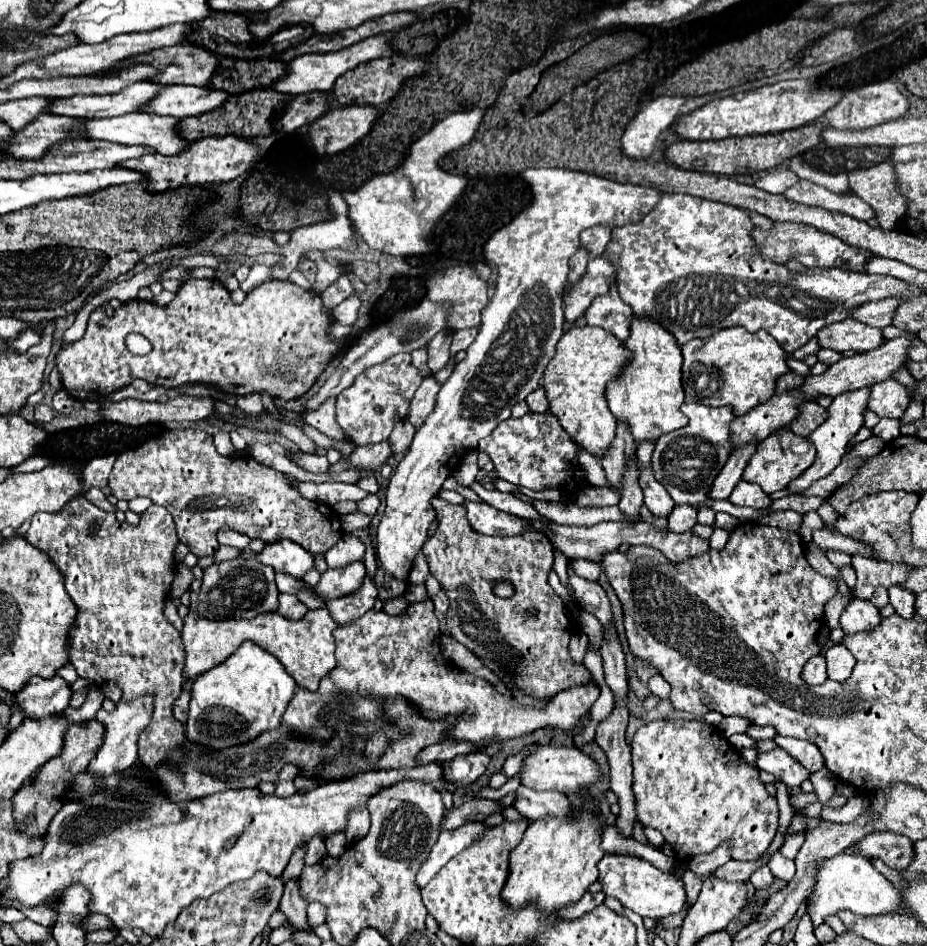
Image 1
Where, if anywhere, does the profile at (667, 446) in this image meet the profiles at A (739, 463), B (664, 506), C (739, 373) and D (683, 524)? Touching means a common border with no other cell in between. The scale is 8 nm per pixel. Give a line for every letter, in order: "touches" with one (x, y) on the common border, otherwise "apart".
A: touches (716, 476)
B: touches (662, 485)
C: touches (712, 406)
D: touches (684, 503)

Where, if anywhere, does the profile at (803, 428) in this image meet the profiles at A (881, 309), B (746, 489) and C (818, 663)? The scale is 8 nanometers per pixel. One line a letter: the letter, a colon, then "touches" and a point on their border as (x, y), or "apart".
A: apart
B: apart
C: apart

